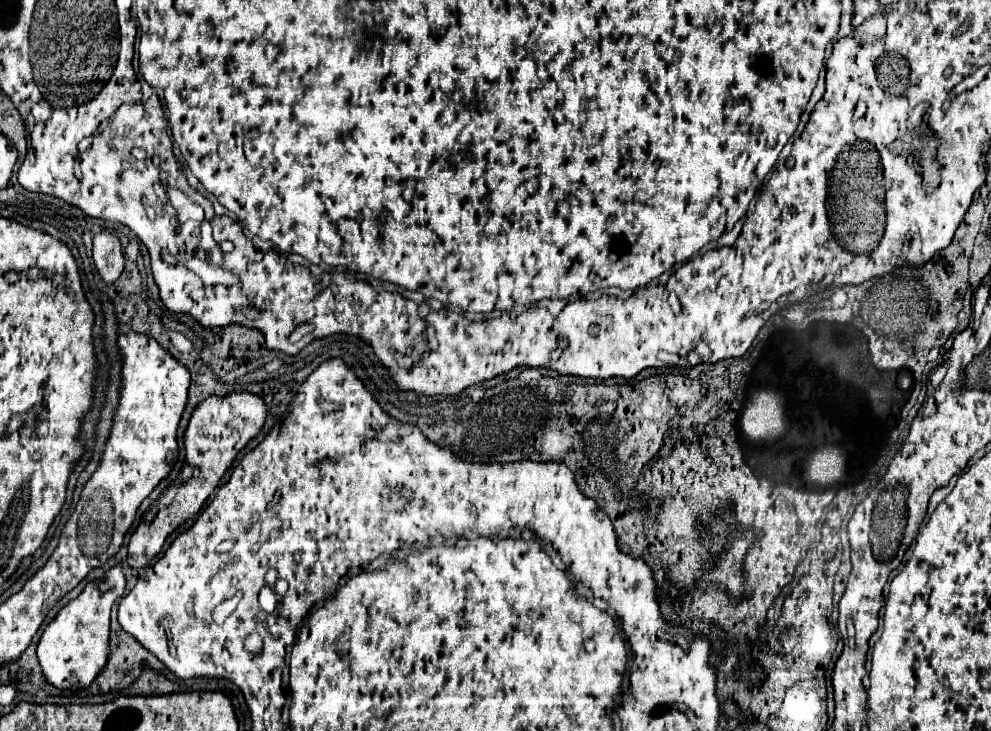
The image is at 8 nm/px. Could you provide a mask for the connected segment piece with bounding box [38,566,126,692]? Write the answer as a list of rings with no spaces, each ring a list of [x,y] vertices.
[[[114,566],[104,580],[90,582],[82,594],[68,602],[54,622],[48,624],[38,644],[38,660],[50,684],[60,690],[76,692],[90,686],[94,678],[106,668],[110,656],[110,610],[124,594],[124,586],[124,568]]]

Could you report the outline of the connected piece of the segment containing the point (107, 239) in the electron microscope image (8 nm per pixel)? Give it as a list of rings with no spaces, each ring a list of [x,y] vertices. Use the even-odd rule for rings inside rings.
[[[100,232],[94,236],[94,262],[104,278],[104,282],[114,282],[124,270],[124,254],[122,244],[114,232]]]

